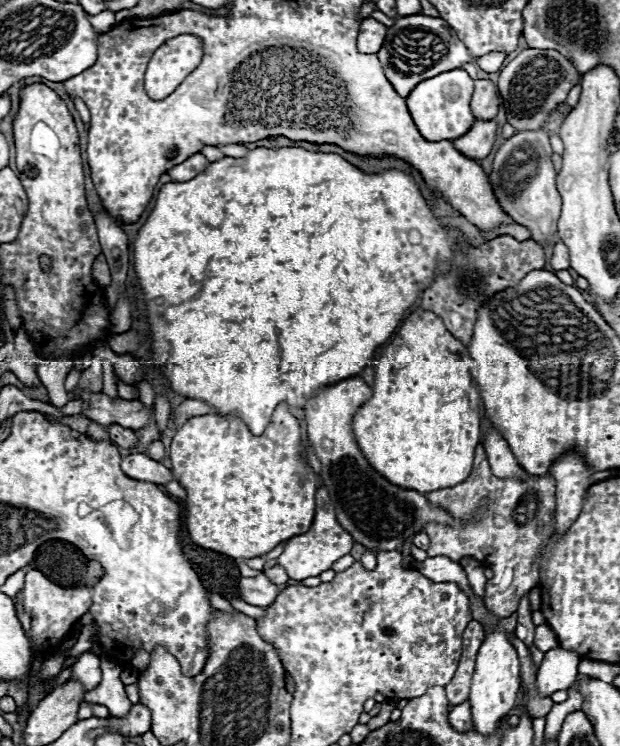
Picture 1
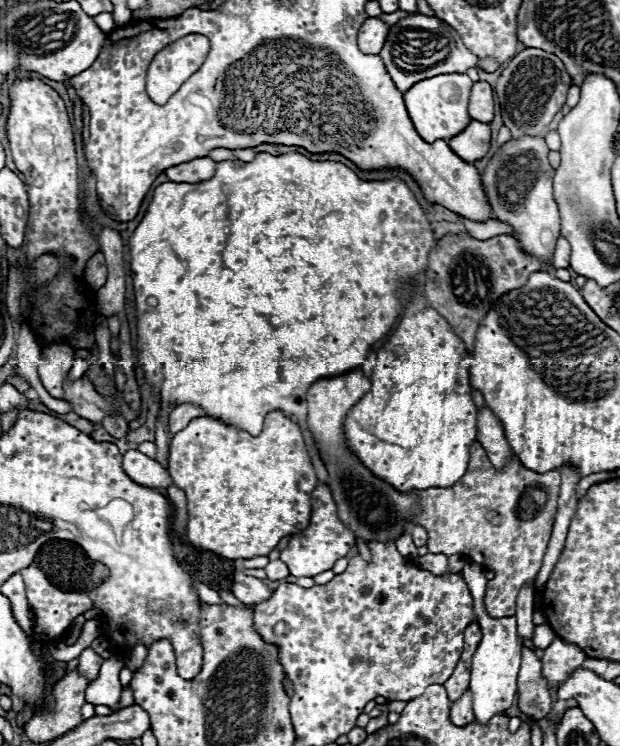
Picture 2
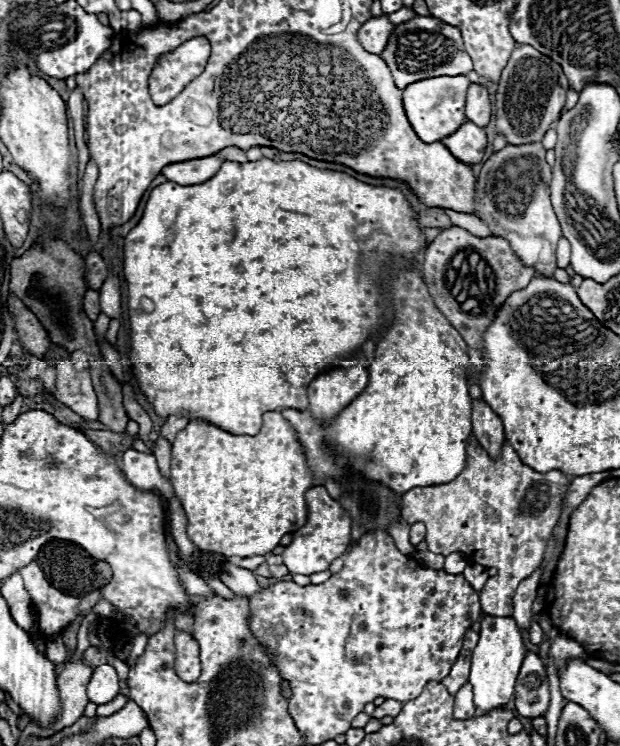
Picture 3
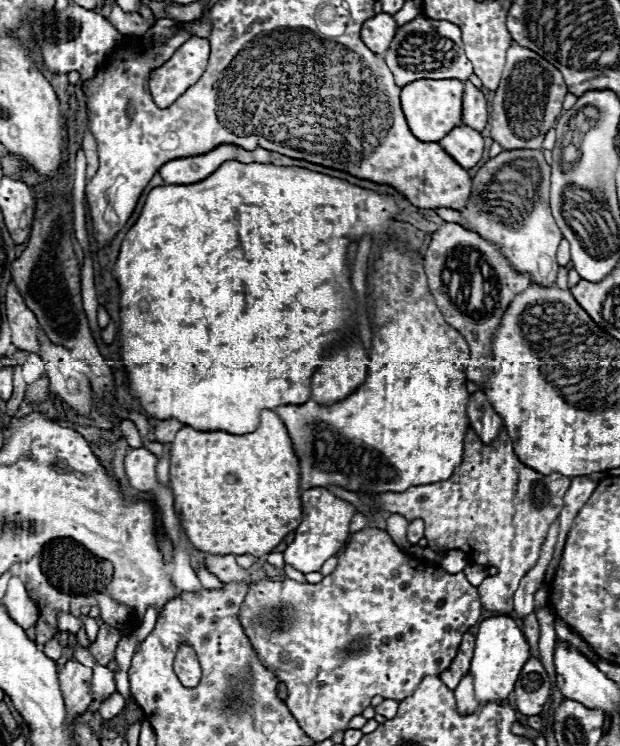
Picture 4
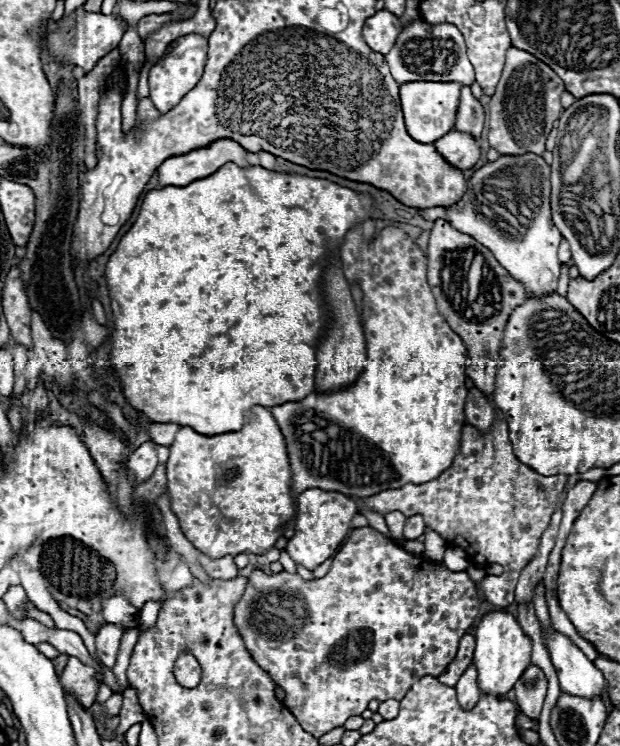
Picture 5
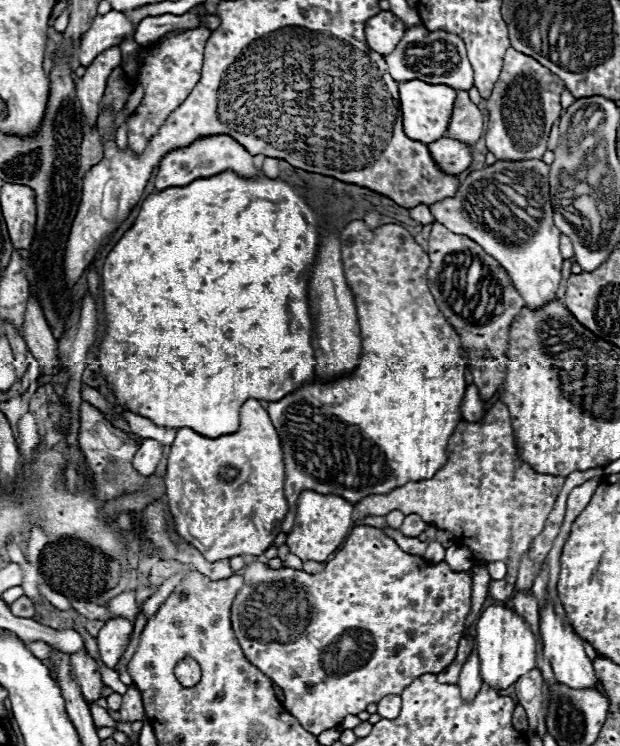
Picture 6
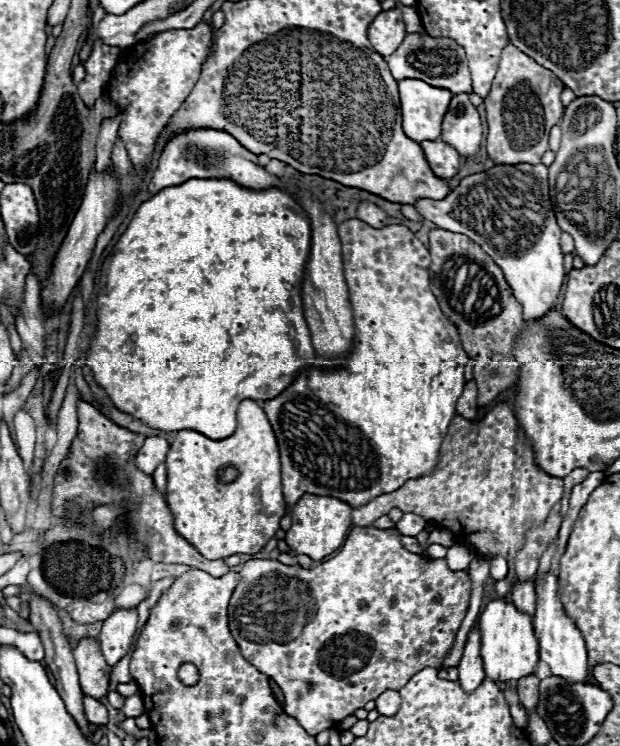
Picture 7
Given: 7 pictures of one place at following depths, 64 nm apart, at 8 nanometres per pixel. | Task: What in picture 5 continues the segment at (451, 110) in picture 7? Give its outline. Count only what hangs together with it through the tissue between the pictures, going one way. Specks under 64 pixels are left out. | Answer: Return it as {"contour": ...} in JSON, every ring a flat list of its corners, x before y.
{"contour":[[470,86,462,88,460,104,458,104,458,116,456,116,456,130,468,132,474,138,480,138,484,128,484,108,478,98,474,98]]}

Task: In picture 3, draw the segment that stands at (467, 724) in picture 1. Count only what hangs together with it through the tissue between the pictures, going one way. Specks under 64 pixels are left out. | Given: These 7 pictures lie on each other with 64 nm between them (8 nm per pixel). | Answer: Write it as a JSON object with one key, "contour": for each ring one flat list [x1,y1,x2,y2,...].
{"contour":[[464,684,460,688,460,692,456,694,456,702,454,702,454,718,456,720,468,720,476,716,476,708,472,702,472,686]]}

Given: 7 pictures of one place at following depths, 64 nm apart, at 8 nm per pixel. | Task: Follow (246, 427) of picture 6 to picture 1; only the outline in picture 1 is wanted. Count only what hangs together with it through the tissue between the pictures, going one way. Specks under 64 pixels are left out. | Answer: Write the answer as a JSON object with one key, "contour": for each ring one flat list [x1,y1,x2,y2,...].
{"contour":[[282,402,262,436,250,434,244,420,236,414,206,414,190,418,172,438,170,460,174,478,186,488,186,528,192,542,230,558,256,558,268,554,280,542,304,534,314,520,316,476,302,462,300,424]]}

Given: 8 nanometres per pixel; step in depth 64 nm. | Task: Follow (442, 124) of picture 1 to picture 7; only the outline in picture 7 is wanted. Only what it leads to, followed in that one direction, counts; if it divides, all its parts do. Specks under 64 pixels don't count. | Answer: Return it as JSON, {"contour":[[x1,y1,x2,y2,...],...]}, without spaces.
{"contour":[[400,80,400,110,402,126,408,138,416,142,438,140,442,134,442,120,452,100,446,88,430,86,422,80]]}

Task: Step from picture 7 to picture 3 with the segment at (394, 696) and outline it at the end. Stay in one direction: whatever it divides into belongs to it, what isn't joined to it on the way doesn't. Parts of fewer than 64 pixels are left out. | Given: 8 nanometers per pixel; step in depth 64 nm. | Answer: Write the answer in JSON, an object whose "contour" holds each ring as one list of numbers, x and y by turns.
{"contour":[[386,700,384,704,376,706,376,710,372,712,372,718,384,718,384,716,396,716,400,714,402,710,402,704,396,702,396,700]]}

